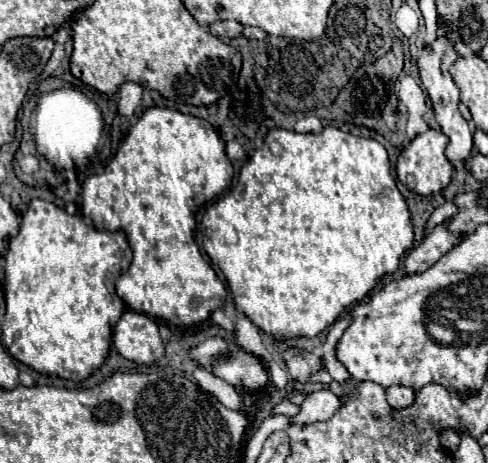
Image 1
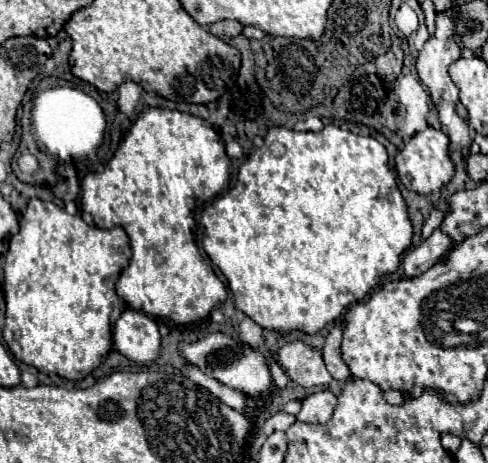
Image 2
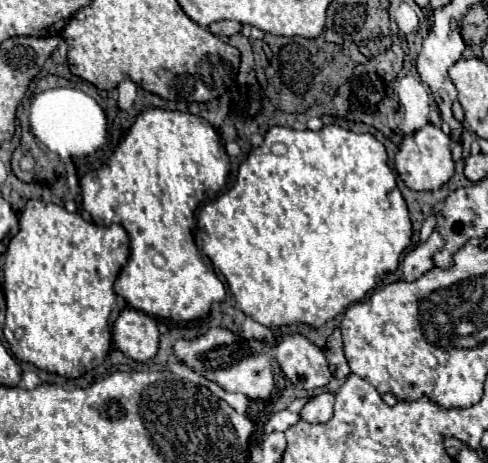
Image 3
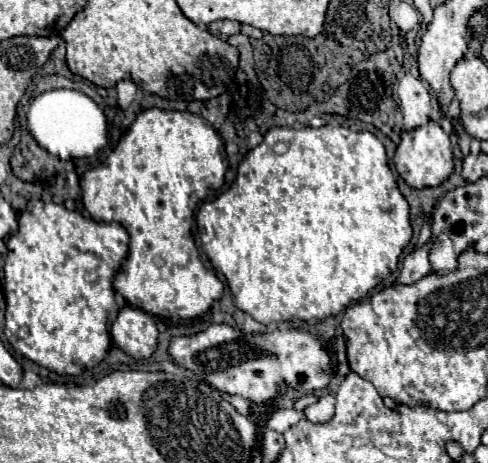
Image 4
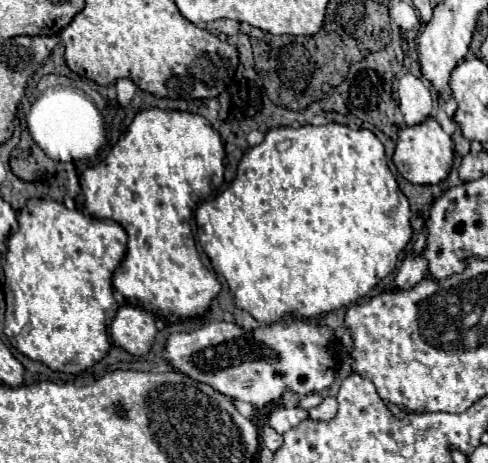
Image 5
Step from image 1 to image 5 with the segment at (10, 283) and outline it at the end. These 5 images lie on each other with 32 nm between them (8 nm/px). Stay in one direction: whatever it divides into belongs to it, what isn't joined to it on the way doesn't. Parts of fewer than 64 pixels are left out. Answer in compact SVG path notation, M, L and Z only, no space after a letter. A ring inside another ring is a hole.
M30 198L18 214L18 232L6 242L6 266L4 266L4 296L6 296L6 324L4 334L12 346L24 356L46 364L56 372L78 374L98 360L108 350L108 326L116 314L116 300L112 296L112 272L122 262L126 250L126 232L114 220L88 218L78 210L68 210L54 200Z

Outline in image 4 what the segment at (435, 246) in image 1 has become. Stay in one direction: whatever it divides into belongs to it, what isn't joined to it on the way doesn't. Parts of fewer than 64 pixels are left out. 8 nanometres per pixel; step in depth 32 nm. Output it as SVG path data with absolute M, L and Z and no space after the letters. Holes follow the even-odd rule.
M428 242L424 248L420 250L414 250L410 252L404 262L402 262L402 270L400 270L400 276L398 276L398 284L414 284L418 282L420 278L428 276L432 270L430 270L430 260L428 260L428 250L430 250L432 242Z

